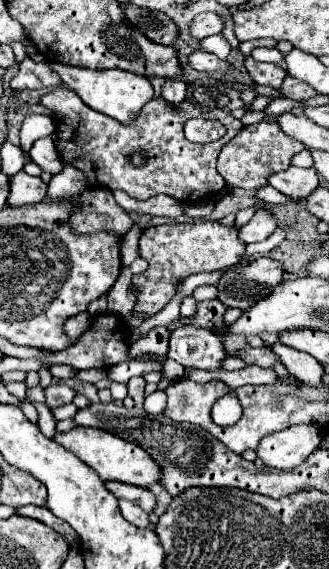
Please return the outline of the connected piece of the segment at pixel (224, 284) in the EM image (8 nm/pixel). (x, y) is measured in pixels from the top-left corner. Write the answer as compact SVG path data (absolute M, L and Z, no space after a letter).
M256 258L246 268L228 272L218 282L218 298L230 306L248 310L284 282L284 264L272 258Z

